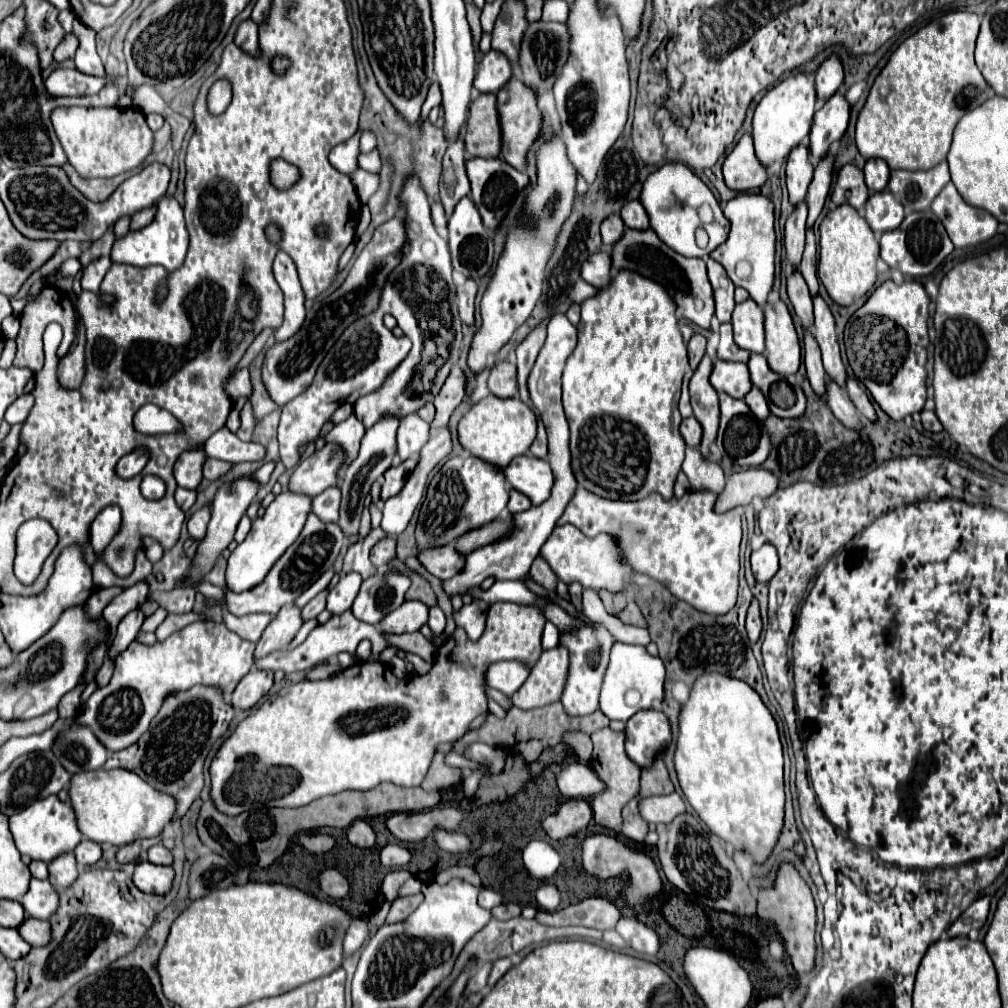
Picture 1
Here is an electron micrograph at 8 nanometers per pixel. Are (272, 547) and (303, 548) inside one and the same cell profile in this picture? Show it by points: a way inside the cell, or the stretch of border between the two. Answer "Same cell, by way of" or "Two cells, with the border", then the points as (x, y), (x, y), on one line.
Two cells, with the border (259, 585), (265, 580), (275, 562), (286, 552), (286, 549), (295, 543), (301, 530), (304, 528), (307, 516), (312, 511)

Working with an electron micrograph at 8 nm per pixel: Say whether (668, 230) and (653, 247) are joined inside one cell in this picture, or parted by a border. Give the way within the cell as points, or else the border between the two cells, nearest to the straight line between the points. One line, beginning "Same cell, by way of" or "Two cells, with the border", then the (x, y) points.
Two cells, with the border (650, 227), (669, 248), (678, 252), (681, 256), (705, 260)

